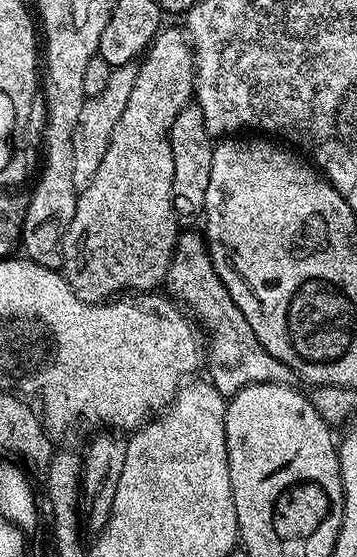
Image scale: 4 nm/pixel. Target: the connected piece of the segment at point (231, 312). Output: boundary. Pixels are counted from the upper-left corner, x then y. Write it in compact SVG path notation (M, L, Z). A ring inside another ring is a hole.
M180 232L165 278L165 289L174 300L190 310L194 320L202 326L205 333L207 328L207 333L211 336L211 342L208 340L205 345L209 354L209 365L211 361L209 380L224 398L229 399L237 391L257 383L285 385L292 380L291 369L285 363L281 363L281 359L273 359L265 352L257 335L253 335L253 327L249 327L249 319L241 315L241 307L237 307L229 291L225 291L225 283L221 283L213 267L202 232Z

